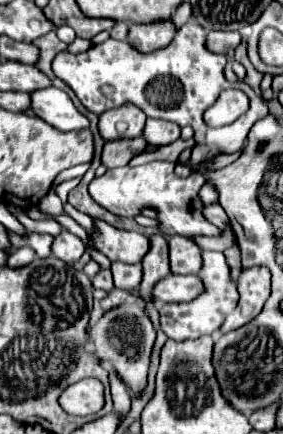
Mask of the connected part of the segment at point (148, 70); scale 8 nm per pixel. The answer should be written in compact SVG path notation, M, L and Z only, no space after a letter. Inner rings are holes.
M191 18L181 26L169 46L155 50L151 54L141 54L133 50L125 40L105 40L103 44L91 46L87 52L69 54L59 52L53 60L53 74L61 78L81 100L81 104L95 114L105 110L119 108L123 104L135 104L143 108L147 118L161 118L177 122L179 126L191 126L195 130L195 148L191 162L207 162L219 154L233 154L241 150L247 142L251 126L267 116L267 104L255 94L247 84L231 84L223 76L225 56L207 52L205 48L205 30ZM227 88L239 88L249 96L249 110L235 120L231 126L211 128L203 120L203 112L215 104L219 94ZM89 106L95 106L93 110ZM105 106L105 108L99 108Z

